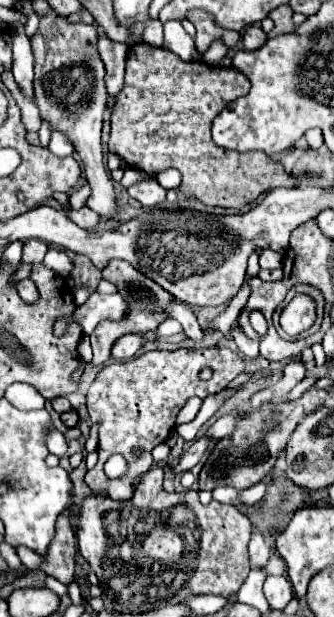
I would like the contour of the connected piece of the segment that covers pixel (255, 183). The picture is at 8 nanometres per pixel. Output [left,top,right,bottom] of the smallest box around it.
[109,42,297,210]

